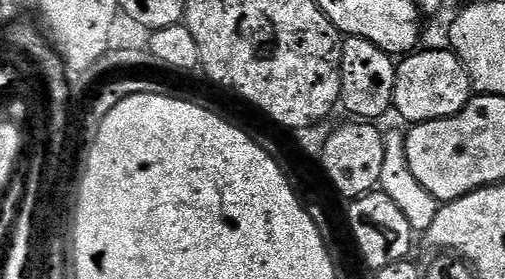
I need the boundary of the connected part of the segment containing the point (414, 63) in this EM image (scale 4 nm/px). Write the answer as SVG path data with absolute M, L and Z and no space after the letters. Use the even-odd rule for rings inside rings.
M452 49L410 52L397 62L393 110L405 124L443 120L463 112L470 98L474 97L473 81L460 56Z

